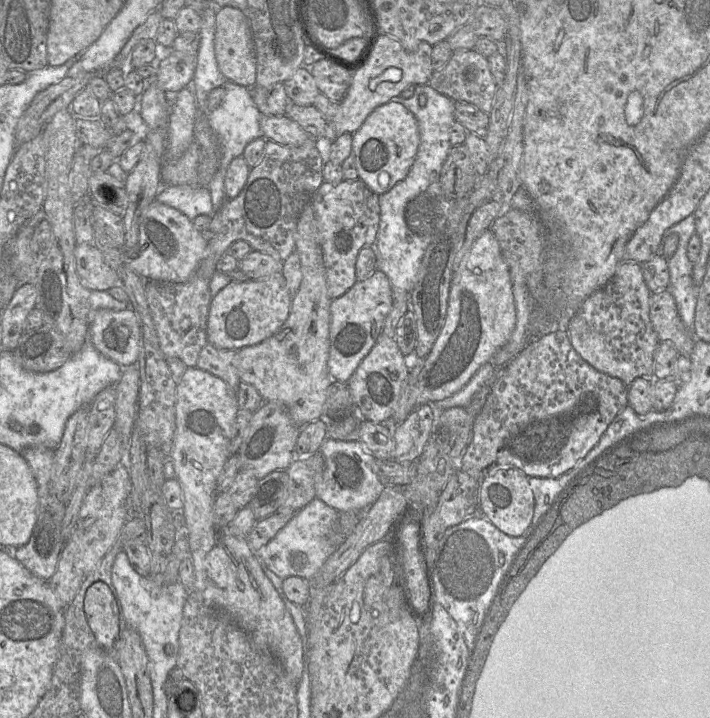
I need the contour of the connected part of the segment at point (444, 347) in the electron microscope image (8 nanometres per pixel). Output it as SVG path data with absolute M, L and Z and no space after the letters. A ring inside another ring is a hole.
M486 229L453 272L444 325L432 350L423 360L416 380L416 406L443 400L459 391L483 364L490 362L493 355L508 343L515 325L516 306L509 267L494 233Z

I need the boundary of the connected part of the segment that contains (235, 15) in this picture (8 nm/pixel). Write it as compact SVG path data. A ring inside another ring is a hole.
M225 6L216 14L214 51L223 76L237 85L252 88L256 84L256 57L252 32L246 14L238 8Z

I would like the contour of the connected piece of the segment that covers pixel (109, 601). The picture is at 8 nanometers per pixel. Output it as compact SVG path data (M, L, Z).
M94 583L86 592L84 611L87 622L103 650L110 650L119 637L119 602L108 585Z

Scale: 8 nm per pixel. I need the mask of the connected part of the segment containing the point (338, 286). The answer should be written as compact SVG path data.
M360 179L342 180L338 184L324 181L314 193L311 204L323 254L327 291L333 300L345 294L357 282L356 261L360 250L374 247L380 222L379 195Z

